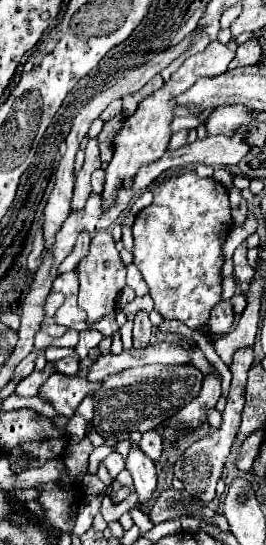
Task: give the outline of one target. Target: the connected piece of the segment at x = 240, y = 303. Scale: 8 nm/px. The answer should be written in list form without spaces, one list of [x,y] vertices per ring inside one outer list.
[[[236,293],[231,299],[231,303],[233,304],[234,307],[234,323],[232,325],[232,329],[236,327],[238,324],[239,318],[242,315],[242,312],[246,308],[248,301],[246,296],[243,296],[242,294]]]

